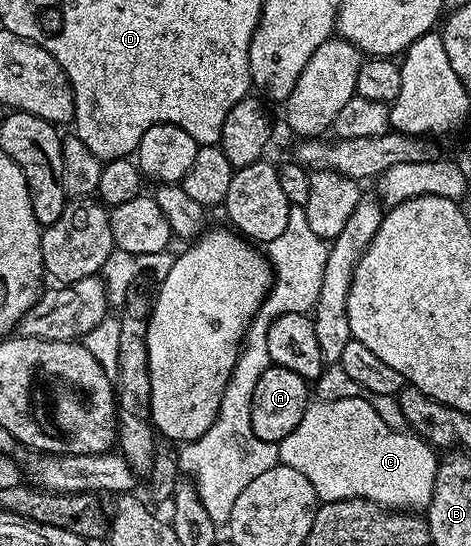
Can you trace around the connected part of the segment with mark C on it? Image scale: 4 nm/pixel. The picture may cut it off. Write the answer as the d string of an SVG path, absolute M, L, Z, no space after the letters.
M348 397L347 400L310 402L299 425L295 425L295 429L291 429L291 433L287 433L287 437L283 437L277 447L280 466L299 469L299 473L303 473L307 481L311 481L321 503L368 499L369 502L376 503L378 508L396 509L405 513L424 512L433 499L439 462L438 456L433 456L434 448L416 433L389 428L368 399Z

